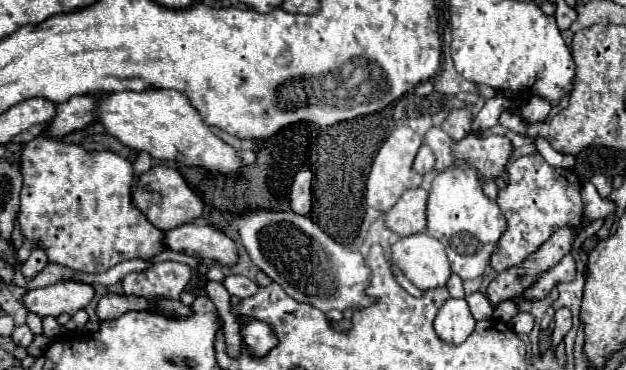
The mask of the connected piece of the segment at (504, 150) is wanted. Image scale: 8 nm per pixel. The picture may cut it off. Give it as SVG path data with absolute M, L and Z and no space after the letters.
M468 135L462 141L454 143L458 165L442 171L432 181L428 207L426 207L426 219L428 219L426 233L444 243L452 265L452 273L456 273L462 281L482 277L492 253L496 251L498 239L504 235L504 229L508 229L508 223L504 221L498 203L482 193L478 175L482 173L488 179L502 175L510 151L512 147L506 137Z

